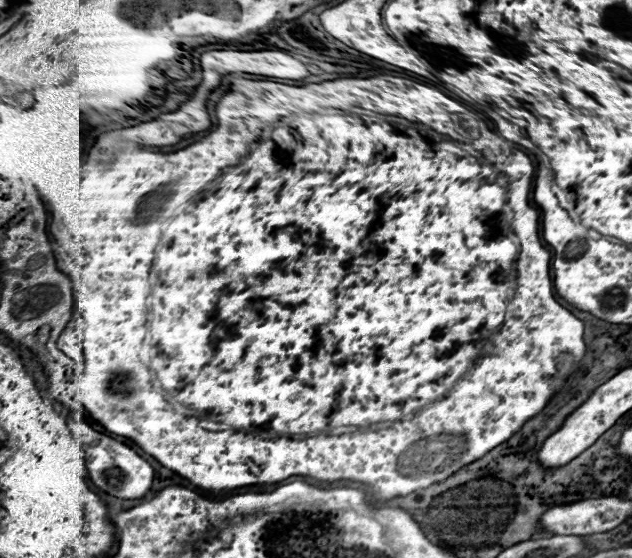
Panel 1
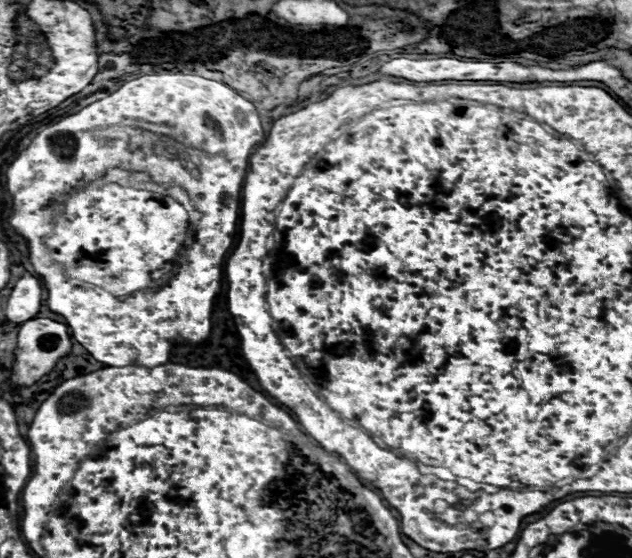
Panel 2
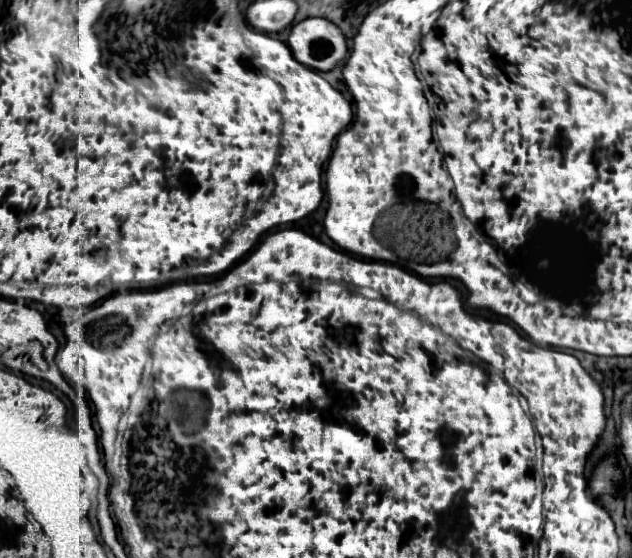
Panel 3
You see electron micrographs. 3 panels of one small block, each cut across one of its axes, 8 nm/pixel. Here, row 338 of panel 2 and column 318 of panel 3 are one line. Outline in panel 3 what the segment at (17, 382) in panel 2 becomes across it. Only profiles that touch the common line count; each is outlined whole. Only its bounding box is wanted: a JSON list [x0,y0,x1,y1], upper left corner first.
[288,18,348,72]

